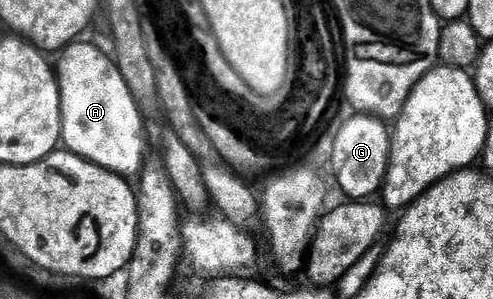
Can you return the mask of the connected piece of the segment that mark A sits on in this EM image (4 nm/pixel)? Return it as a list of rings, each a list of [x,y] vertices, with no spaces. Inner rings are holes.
[[[72,43],[68,46],[72,50],[72,80],[60,80],[60,88],[68,88],[68,96],[72,96],[72,124],[68,124],[68,138],[63,141],[63,147],[80,156],[91,164],[99,164],[110,172],[116,172],[119,176],[133,178],[140,172],[144,164],[144,117],[137,99],[132,96],[127,80],[119,72],[119,66],[115,59],[100,47],[97,52],[92,52],[92,44],[89,48],[75,48]]]

